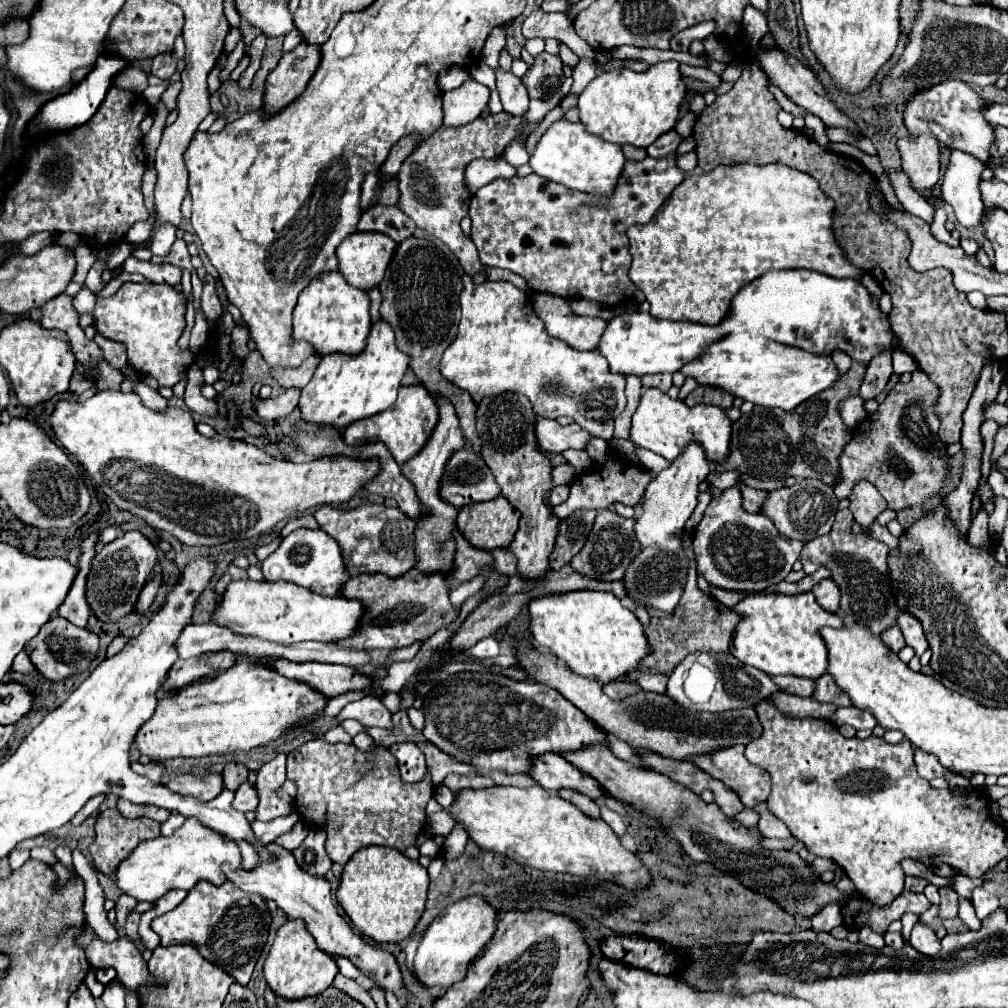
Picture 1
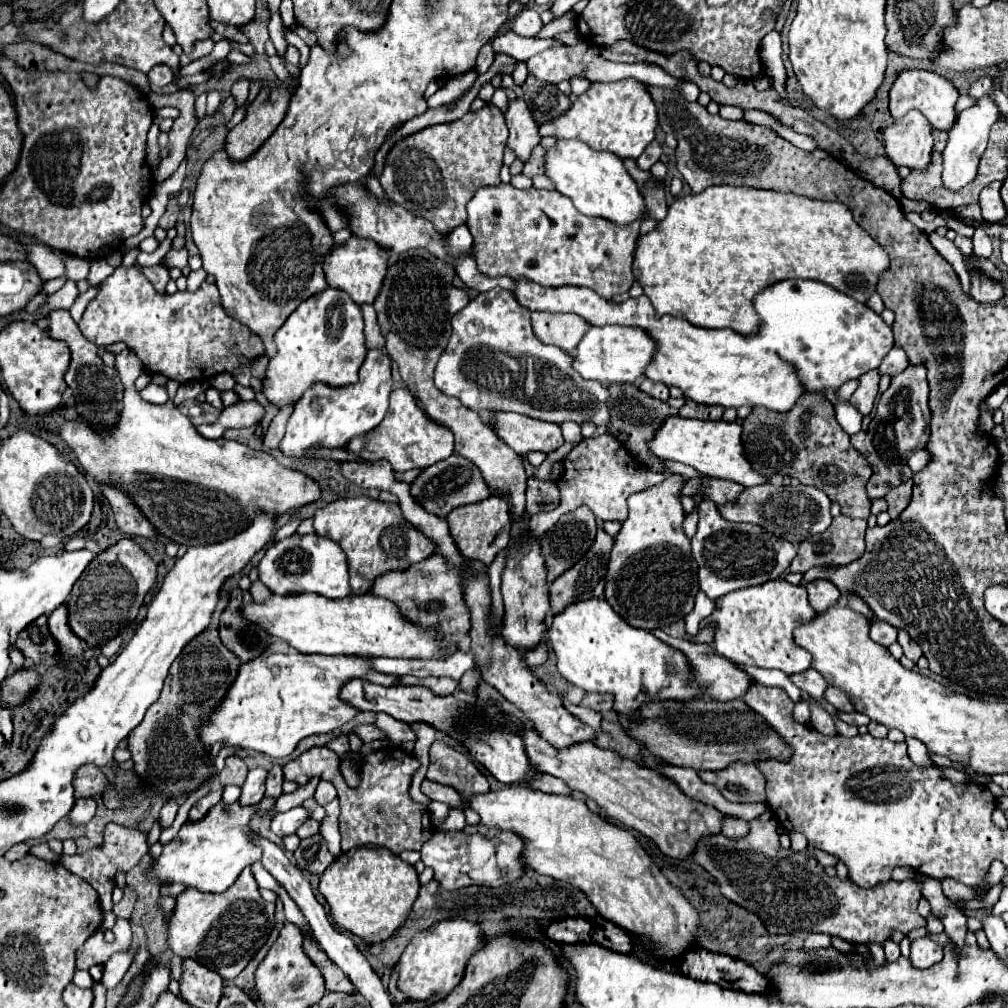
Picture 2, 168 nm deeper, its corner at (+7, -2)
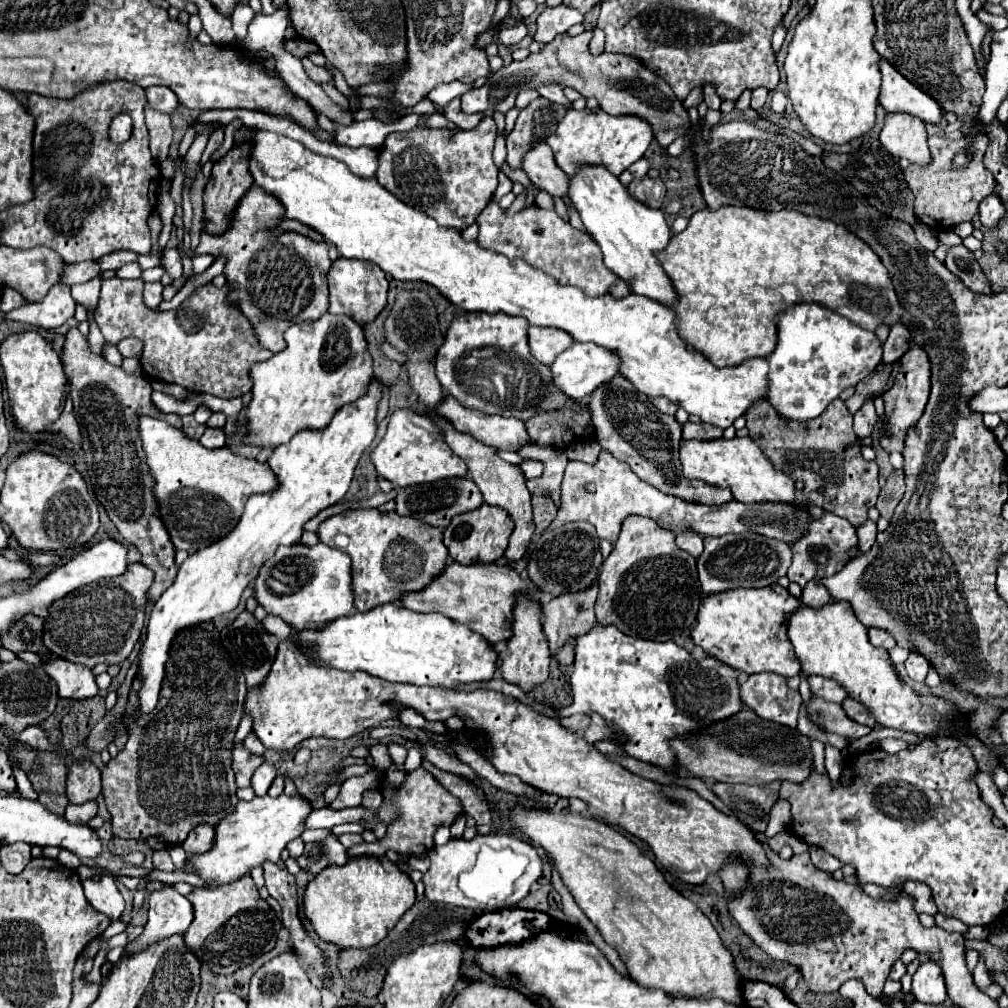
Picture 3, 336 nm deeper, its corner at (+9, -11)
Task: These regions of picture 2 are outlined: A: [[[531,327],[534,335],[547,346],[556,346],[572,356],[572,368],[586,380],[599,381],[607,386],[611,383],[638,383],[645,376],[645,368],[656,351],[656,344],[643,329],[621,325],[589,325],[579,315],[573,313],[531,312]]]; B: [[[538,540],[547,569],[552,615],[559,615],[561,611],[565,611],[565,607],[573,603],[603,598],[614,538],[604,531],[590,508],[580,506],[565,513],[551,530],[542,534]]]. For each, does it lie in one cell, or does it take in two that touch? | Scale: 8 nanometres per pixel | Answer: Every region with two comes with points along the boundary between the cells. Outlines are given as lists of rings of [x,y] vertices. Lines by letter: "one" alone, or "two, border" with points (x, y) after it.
A: two, border (591, 326), (579, 340), (570, 353)
B: two, border (601, 526), (595, 534), (594, 541), (583, 556), (549, 584)

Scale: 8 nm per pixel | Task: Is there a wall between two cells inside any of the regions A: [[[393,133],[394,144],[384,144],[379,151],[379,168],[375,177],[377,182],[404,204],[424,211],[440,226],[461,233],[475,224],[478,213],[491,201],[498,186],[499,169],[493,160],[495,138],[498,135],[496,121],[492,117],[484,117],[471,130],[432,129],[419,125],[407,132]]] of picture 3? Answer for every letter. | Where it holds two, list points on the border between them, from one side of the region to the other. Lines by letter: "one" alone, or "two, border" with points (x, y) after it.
A: one

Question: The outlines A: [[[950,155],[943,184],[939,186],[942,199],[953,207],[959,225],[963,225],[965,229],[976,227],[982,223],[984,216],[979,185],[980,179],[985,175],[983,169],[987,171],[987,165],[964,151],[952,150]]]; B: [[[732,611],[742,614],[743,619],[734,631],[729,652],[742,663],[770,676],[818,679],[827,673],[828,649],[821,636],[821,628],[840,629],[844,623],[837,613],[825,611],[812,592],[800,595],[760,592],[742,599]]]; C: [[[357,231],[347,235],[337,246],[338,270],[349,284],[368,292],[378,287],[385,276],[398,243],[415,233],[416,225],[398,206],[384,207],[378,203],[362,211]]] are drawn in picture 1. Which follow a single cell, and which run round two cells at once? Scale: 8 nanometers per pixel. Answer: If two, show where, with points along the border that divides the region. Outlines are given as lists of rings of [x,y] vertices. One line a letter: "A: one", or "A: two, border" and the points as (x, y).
A: one
B: one
C: two, border (358, 230), (384, 232), (397, 243)

